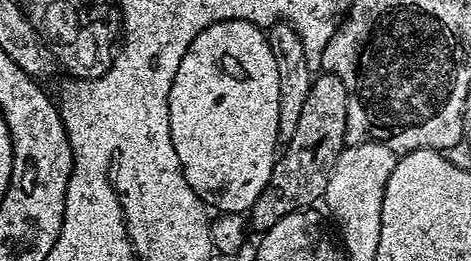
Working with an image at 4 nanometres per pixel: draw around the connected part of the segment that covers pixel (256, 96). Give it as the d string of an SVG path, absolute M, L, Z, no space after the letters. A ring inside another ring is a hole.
M225 20L205 28L189 44L189 52L181 59L181 68L177 68L177 76L173 76L173 88L169 88L169 132L173 136L173 148L177 152L177 160L181 160L181 168L189 188L197 192L197 196L203 201L204 206L219 214L246 215L251 206L261 196L265 184L269 184L269 176L275 167L277 147L280 145L279 121L279 93L277 92L277 60L273 60L273 48L269 48L269 40L266 33L256 23L245 20Z

